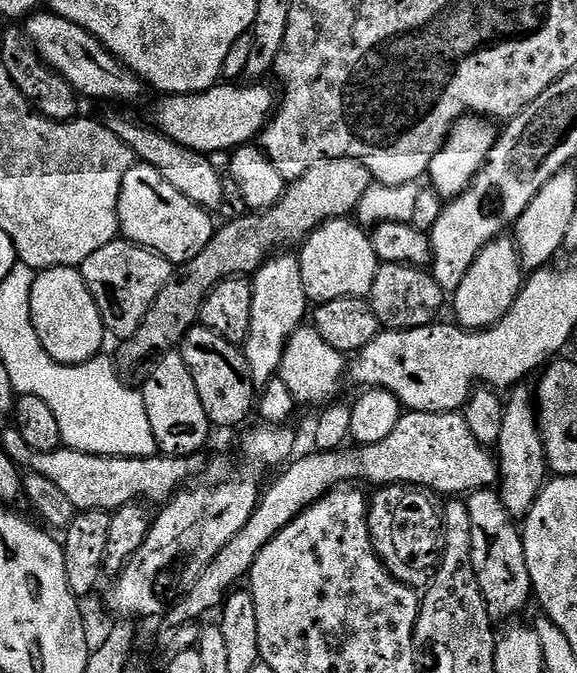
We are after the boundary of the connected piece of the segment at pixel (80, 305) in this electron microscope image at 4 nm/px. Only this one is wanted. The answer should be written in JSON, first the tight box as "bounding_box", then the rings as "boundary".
{"bounding_box":[30,268,106,364],"boundary":[[[45,268],[37,275],[30,294],[30,318],[50,358],[63,364],[84,364],[101,355],[106,337],[102,314],[76,268]]]}

